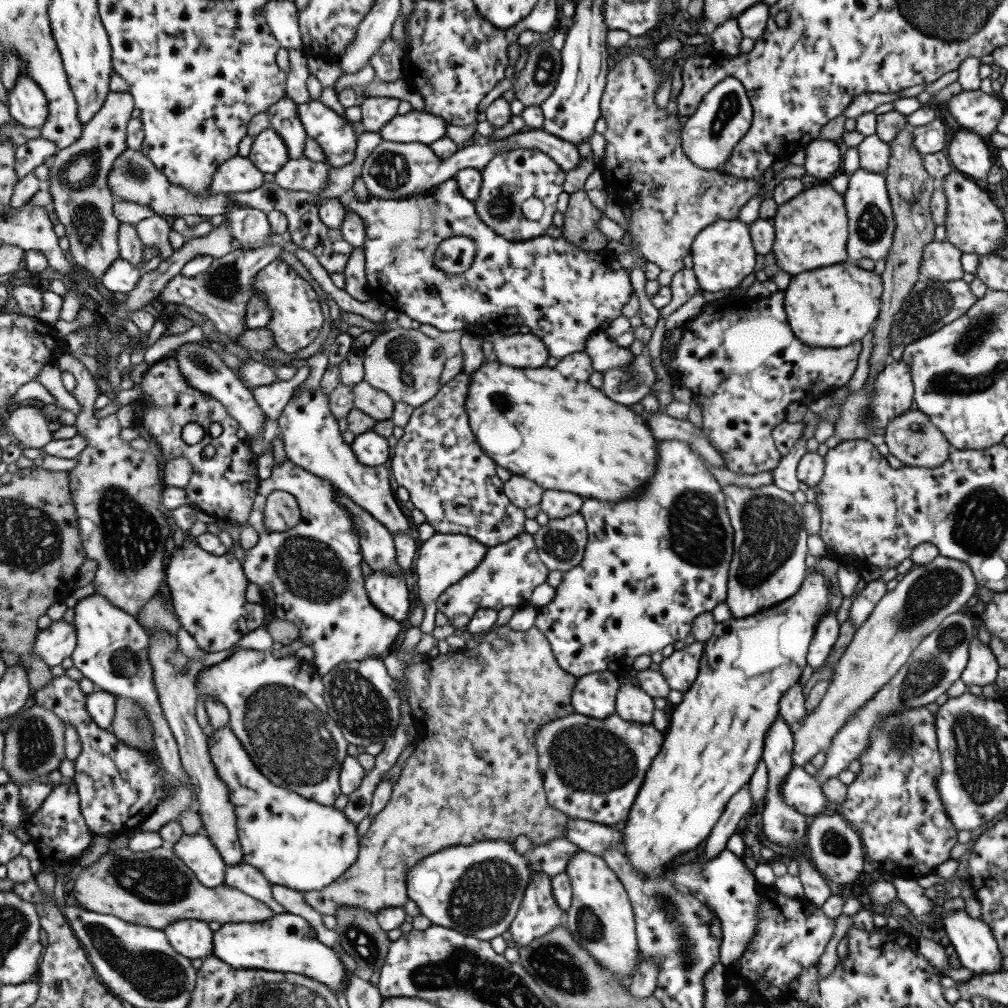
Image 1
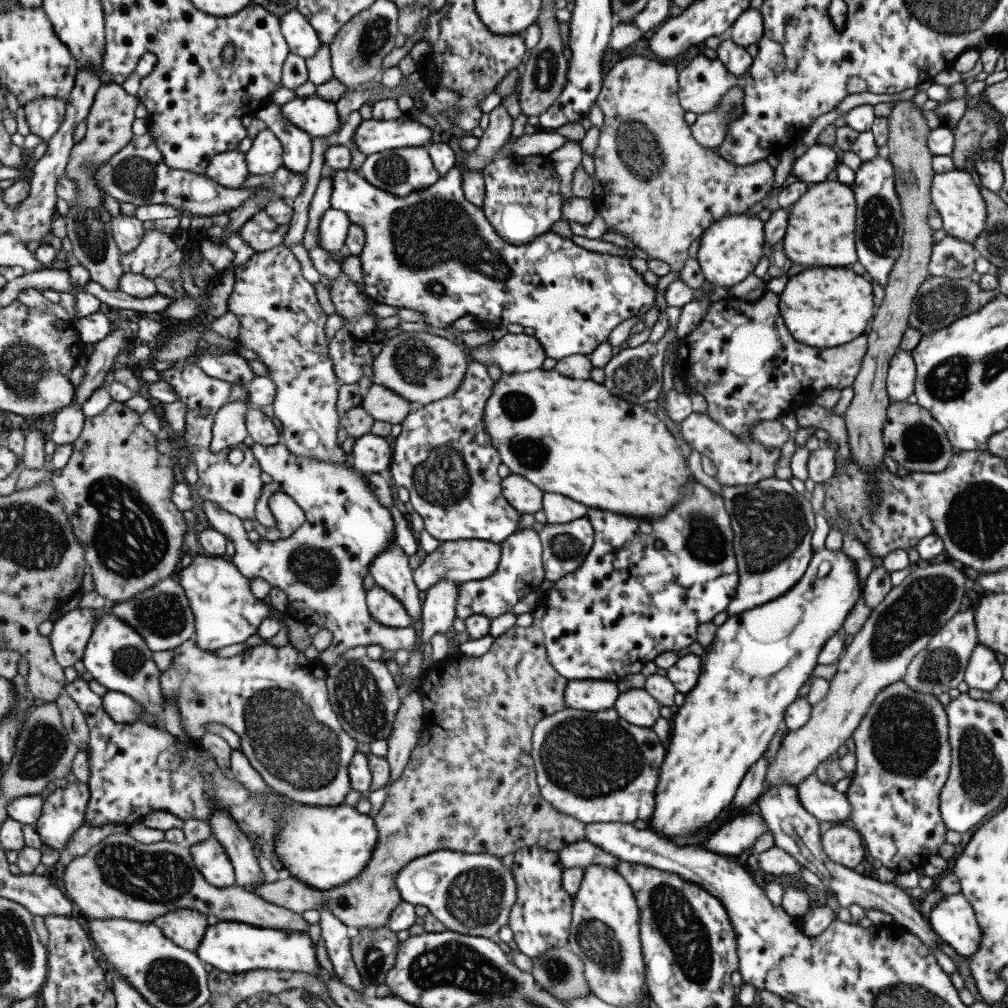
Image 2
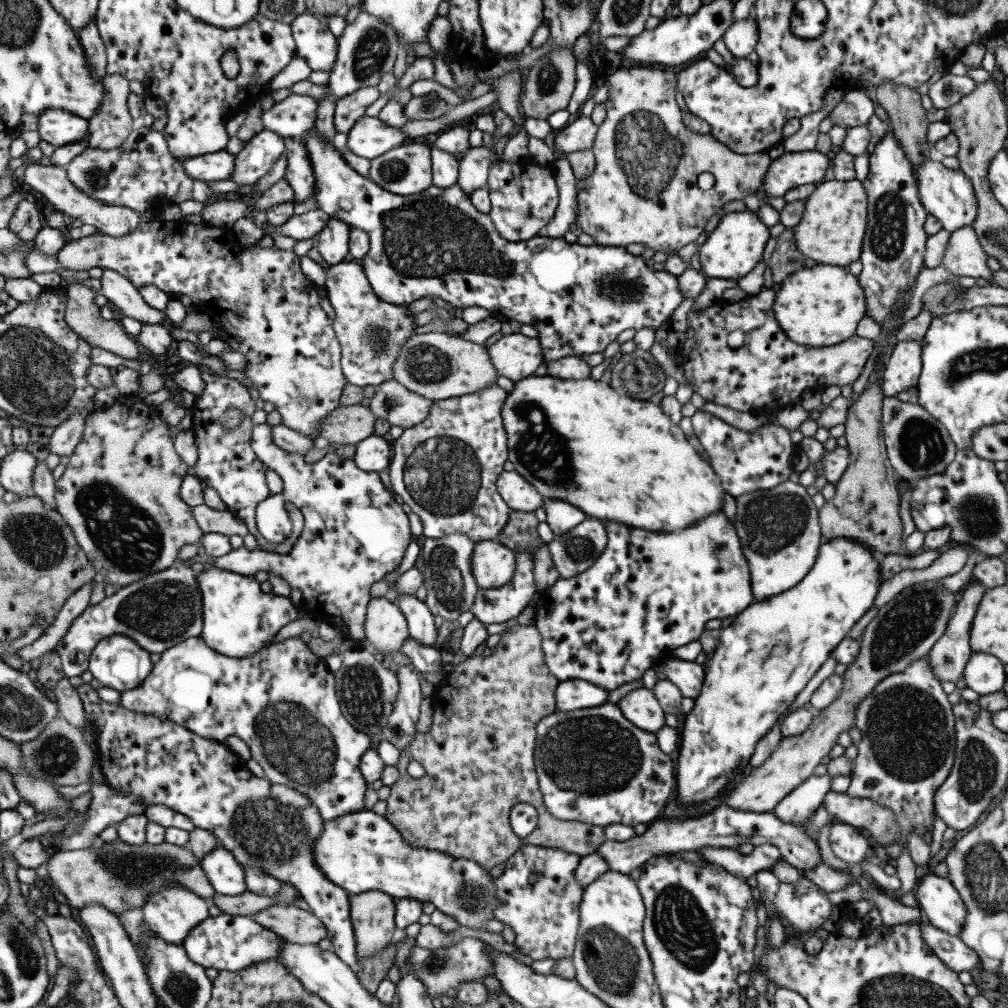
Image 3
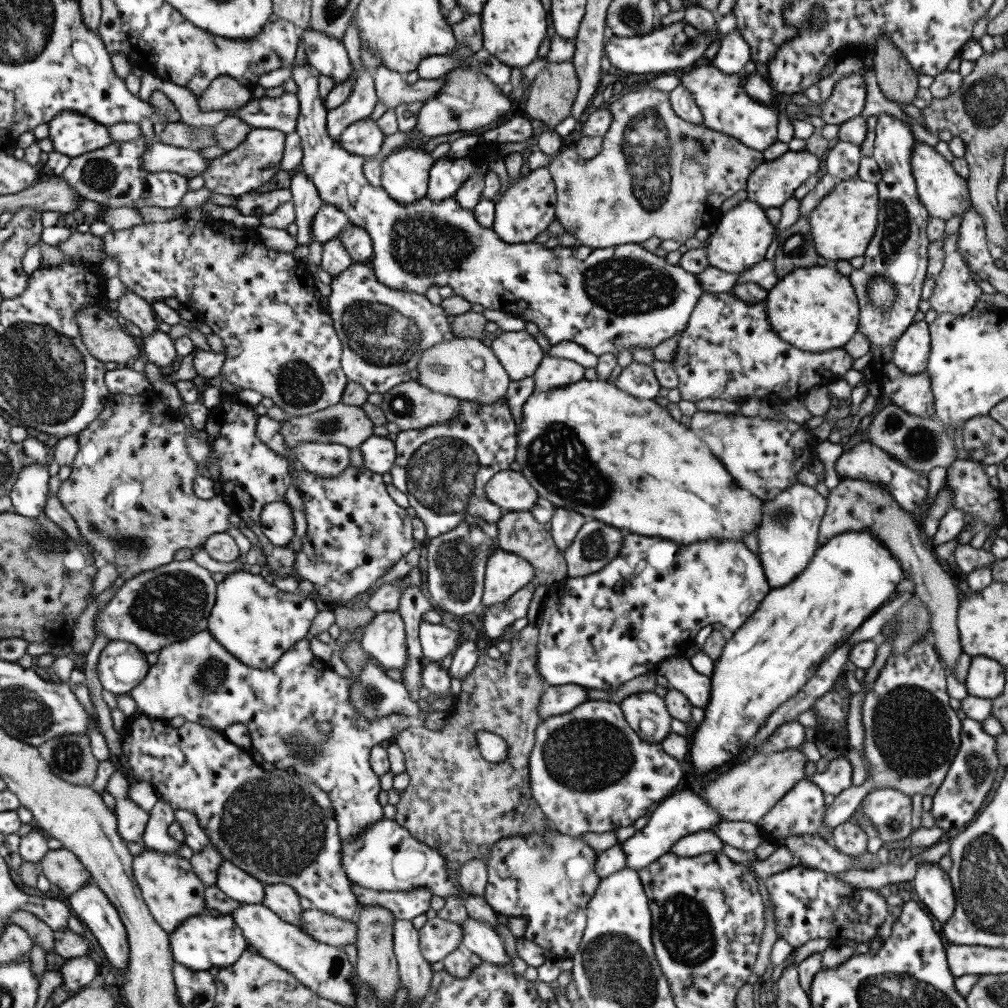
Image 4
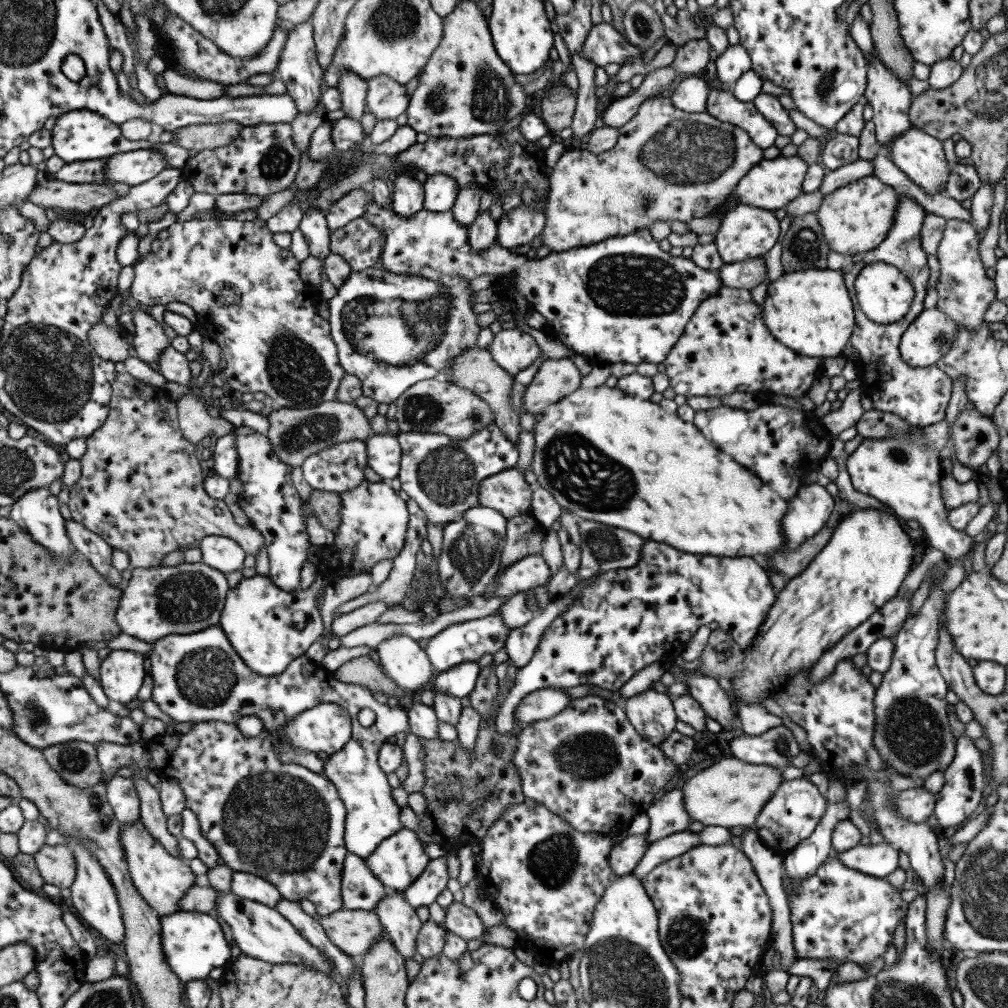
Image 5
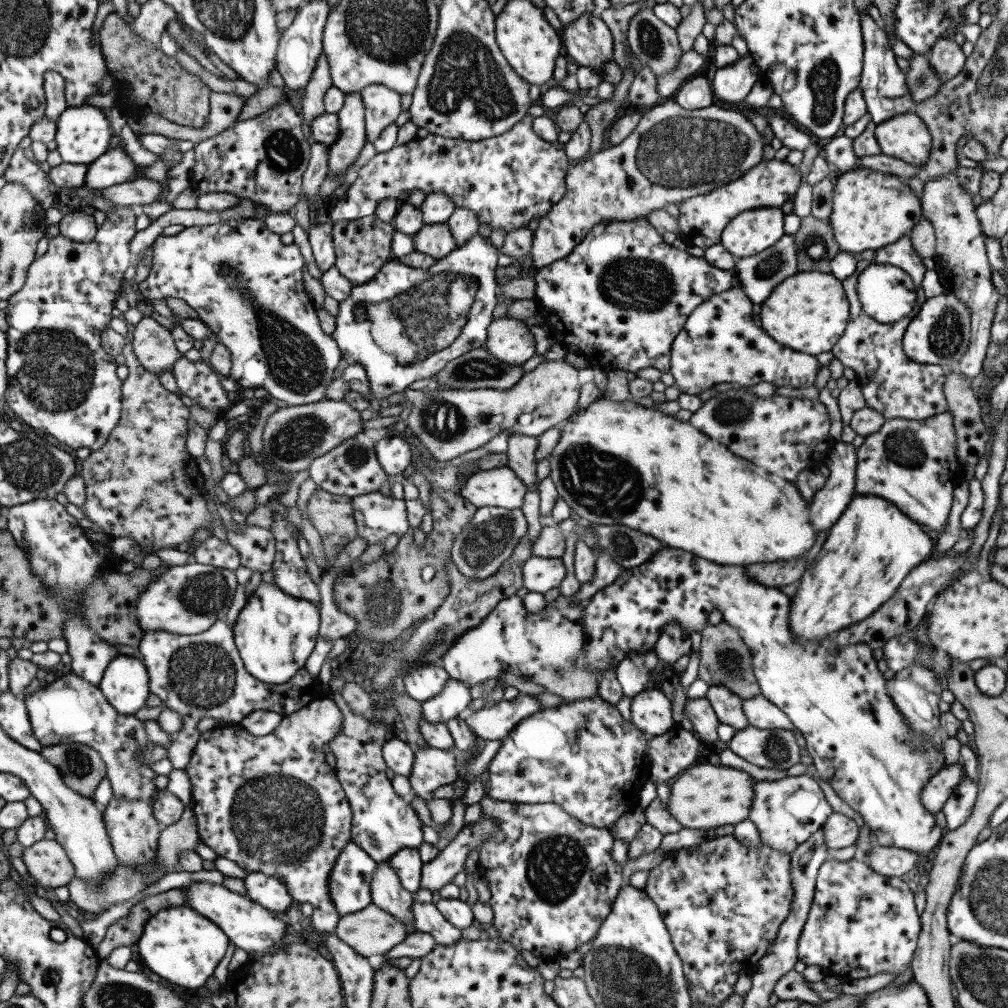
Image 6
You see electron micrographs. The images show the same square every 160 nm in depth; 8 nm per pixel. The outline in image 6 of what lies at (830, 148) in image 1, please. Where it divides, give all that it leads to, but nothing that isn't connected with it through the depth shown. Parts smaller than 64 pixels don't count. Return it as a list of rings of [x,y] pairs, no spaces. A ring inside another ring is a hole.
[[[776,159],[761,160],[757,165],[746,170],[739,178],[728,182],[725,186],[699,196],[686,198],[679,206],[677,219],[678,228],[675,233],[687,245],[707,248],[720,242],[723,227],[731,218],[745,210],[761,208],[780,208],[780,206],[795,196],[795,191],[803,180],[797,167]]]

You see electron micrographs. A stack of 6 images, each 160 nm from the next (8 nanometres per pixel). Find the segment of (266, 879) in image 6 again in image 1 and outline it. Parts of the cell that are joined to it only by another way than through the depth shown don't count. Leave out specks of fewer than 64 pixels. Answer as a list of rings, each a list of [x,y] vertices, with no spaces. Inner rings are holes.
[[[205,834],[181,835],[176,843],[169,845],[203,886],[223,884],[226,864]]]

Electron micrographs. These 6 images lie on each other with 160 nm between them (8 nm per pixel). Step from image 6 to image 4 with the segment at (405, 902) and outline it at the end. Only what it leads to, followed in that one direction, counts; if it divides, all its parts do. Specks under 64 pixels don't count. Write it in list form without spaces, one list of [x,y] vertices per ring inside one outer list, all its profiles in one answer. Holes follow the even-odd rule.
[[[393,920],[392,951],[397,962],[397,975],[400,988],[407,993],[406,1002],[420,1002],[428,991],[432,972],[430,966],[421,956],[418,930],[409,920]]]

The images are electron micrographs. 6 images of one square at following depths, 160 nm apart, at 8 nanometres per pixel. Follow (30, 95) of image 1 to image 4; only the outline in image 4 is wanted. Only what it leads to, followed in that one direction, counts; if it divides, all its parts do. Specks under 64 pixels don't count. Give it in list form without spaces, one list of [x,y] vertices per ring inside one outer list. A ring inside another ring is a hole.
[[[81,113],[58,114],[48,126],[56,150],[72,158],[115,143],[107,125]]]

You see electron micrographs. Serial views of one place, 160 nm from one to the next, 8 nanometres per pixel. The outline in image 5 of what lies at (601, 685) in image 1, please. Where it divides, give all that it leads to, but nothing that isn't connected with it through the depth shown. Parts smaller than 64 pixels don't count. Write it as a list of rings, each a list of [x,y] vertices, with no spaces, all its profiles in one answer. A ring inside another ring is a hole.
[[[543,688],[527,694],[514,710],[514,722],[531,724],[555,716],[573,702],[562,689]]]

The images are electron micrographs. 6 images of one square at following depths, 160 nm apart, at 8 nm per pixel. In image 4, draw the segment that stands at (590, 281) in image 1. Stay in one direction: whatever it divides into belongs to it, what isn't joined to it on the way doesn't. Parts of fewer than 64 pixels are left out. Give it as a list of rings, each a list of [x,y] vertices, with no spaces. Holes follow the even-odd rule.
[[[302,53],[295,60],[293,67],[291,67],[291,79],[297,86],[297,100],[299,103],[299,112],[296,120],[296,133],[300,136],[300,143],[302,148],[302,157],[300,160],[300,168],[307,175],[307,178],[314,184],[317,194],[323,203],[334,206],[335,209],[345,214],[347,221],[355,226],[360,226],[367,232],[372,242],[372,258],[369,263],[377,282],[392,288],[393,290],[402,290],[403,292],[414,292],[415,294],[425,294],[425,290],[432,284],[435,286],[449,286],[452,290],[453,296],[461,296],[471,304],[481,304],[485,309],[501,310],[507,314],[517,316],[525,323],[533,322],[540,330],[541,334],[548,340],[550,346],[559,342],[573,342],[585,349],[588,353],[594,354],[596,357],[605,353],[618,354],[623,349],[629,350],[632,354],[633,349],[651,349],[657,346],[663,340],[679,334],[686,325],[688,316],[693,310],[699,295],[703,292],[702,288],[696,283],[695,274],[691,274],[683,270],[678,264],[671,265],[663,259],[663,257],[656,257],[653,252],[645,250],[640,243],[637,244],[623,244],[617,246],[609,246],[605,249],[591,249],[583,245],[570,245],[567,247],[559,247],[548,249],[539,243],[529,241],[526,243],[507,244],[503,242],[491,228],[483,228],[475,218],[473,218],[472,210],[463,210],[459,208],[454,197],[444,198],[440,201],[434,201],[426,196],[418,198],[416,201],[402,205],[395,199],[389,198],[389,195],[380,186],[371,186],[362,173],[361,165],[365,160],[365,156],[355,156],[349,154],[339,144],[338,139],[332,139],[328,136],[326,131],[326,108],[321,102],[318,95],[318,78],[319,73],[315,71],[313,76],[313,68],[309,66],[309,62],[302,58]]]

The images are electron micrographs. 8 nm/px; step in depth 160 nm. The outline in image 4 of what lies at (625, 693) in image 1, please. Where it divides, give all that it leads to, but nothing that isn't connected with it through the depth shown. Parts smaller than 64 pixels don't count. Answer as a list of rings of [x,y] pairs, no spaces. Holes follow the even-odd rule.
[[[645,691],[633,693],[618,703],[622,710],[622,715],[626,723],[638,734],[645,742],[658,743],[669,732],[669,716],[663,698],[656,696],[654,692]],[[641,720],[653,720],[655,732],[651,736],[644,736],[639,731]]]

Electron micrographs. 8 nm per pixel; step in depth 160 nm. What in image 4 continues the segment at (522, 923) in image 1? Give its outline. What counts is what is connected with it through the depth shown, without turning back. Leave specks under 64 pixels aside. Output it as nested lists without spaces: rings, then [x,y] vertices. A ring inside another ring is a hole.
[[[551,824],[540,832],[528,834],[512,834],[492,844],[490,856],[483,860],[486,864],[486,885],[481,896],[494,913],[498,916],[521,918],[525,921],[523,938],[531,940],[543,952],[559,956],[573,957],[581,942],[586,926],[585,909],[591,895],[595,894],[599,877],[593,870],[597,856],[580,838],[559,833]]]

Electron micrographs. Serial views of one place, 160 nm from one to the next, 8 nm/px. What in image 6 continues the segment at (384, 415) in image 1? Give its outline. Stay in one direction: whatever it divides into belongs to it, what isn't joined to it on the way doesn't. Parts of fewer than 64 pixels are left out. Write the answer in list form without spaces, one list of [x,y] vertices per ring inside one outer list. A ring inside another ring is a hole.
[[[563,360],[543,361],[531,371],[523,373],[519,380],[507,389],[492,389],[489,387],[475,390],[405,389],[403,397],[407,398],[407,402],[409,402],[409,414],[407,414],[407,420],[404,422],[409,433],[413,434],[420,444],[423,444],[425,449],[428,450],[431,459],[443,462],[487,445],[496,434],[503,430],[507,434],[519,433],[521,436],[537,438],[575,412],[579,389],[577,369]]]

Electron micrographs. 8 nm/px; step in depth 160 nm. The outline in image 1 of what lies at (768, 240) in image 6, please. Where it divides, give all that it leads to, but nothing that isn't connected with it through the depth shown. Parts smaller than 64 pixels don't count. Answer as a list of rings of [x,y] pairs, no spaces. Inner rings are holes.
[[[719,220],[702,228],[690,248],[692,271],[701,291],[719,292],[733,289],[745,276],[753,272],[756,252],[753,250],[748,224],[734,220]]]

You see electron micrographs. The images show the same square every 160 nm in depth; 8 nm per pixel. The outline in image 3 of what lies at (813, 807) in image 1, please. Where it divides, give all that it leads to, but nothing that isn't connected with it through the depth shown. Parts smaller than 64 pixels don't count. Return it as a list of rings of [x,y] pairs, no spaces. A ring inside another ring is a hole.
[[[827,791],[821,799],[821,806],[841,823],[866,828],[879,844],[898,839],[898,826],[892,812],[870,798],[853,798],[845,793]]]

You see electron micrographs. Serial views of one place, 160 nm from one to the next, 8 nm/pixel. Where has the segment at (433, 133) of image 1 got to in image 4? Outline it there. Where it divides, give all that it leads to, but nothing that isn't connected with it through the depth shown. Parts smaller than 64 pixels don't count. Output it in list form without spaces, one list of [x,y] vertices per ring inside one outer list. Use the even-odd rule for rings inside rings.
[[[369,117],[357,119],[338,136],[343,150],[355,156],[375,156],[379,152],[384,134]]]

